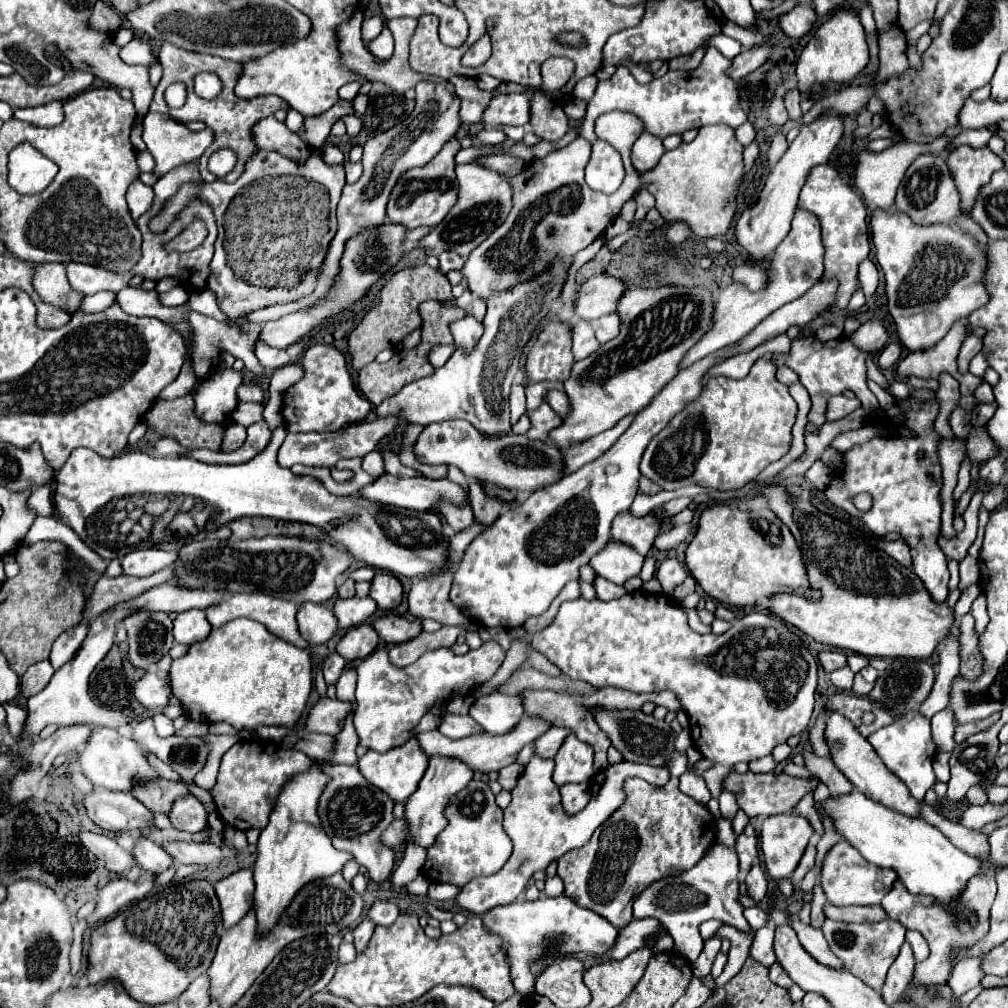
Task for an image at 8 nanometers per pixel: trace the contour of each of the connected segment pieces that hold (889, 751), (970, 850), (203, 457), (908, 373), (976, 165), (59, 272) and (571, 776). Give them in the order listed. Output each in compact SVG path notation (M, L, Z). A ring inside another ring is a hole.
M910 712L908 716L902 716L900 720L870 734L868 742L874 746L876 754L882 758L886 768L908 786L910 794L916 800L922 800L926 790L936 782L932 772L932 758L936 754L936 746L930 736L930 720L922 718L918 712Z
M920 801L919 804L919 818L937 827L957 848L975 858L988 856L989 844L985 834L946 819L924 801Z
M256 422L247 428L247 438L240 448L230 453L214 452L209 449L189 450L185 457L195 458L196 460L208 464L242 464L256 456L262 448L268 444L272 432L268 430L266 422Z
M958 320L934 348L926 352L910 352L898 362L896 374L902 378L936 378L940 372L948 372L960 380L956 356L966 338L966 324L966 320Z
M958 146L948 156L948 168L956 180L956 186L962 196L962 208L970 210L980 186L984 186L990 176L1000 170L1004 162L994 156L988 146L982 148L970 148L970 146Z
M36 264L34 288L44 302L64 308L66 312L76 312L82 302L82 294L74 292L66 280L64 264Z
M568 736L558 750L556 768L552 780L558 786L572 784L572 782L588 782L594 776L594 750L590 744L580 742L576 736Z

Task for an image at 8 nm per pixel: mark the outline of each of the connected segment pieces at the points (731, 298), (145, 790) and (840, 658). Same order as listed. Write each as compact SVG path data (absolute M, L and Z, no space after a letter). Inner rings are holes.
M802 208L796 210L796 216L792 220L792 230L788 236L780 242L776 252L770 258L770 284L760 290L760 292L748 292L742 284L730 284L714 302L714 312L712 312L712 328L702 336L702 340L688 350L684 360L680 362L680 368L688 368L688 364L702 360L710 352L718 352L720 348L726 348L728 344L734 344L736 340L744 338L748 332L752 332L766 316L770 316L774 310L784 306L786 302L792 302L800 298L808 288L812 288L822 272L822 256L824 256L824 246L820 240L820 220L812 216L812 212L804 212Z
M156 778L156 780L146 780L138 782L132 788L132 796L136 796L142 804L146 804L152 812L164 812L168 814L172 808L172 802L180 796L186 796L188 790L182 782L172 782L166 778Z
M838 650L820 652L818 658L820 658L820 664L822 664L822 668L826 672L832 672L832 670L838 670L838 668L846 666L846 654L844 652L838 652Z

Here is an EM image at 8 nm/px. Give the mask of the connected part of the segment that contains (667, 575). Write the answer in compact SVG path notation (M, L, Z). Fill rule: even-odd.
M676 558L664 560L664 562L660 564L658 572L656 572L656 578L660 580L660 584L662 584L662 588L664 588L664 594L668 594L668 596L672 596L674 588L676 588L678 584L682 584L682 582L686 580L686 576L688 576L686 568L684 568Z

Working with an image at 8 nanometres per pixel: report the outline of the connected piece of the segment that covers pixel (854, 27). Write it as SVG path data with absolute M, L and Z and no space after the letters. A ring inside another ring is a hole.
M838 10L828 22L824 22L814 32L808 46L802 50L798 58L796 74L798 74L800 92L806 94L810 90L820 90L820 84L826 82L848 84L858 72L864 70L866 64L868 64L868 44L858 14L854 10Z

